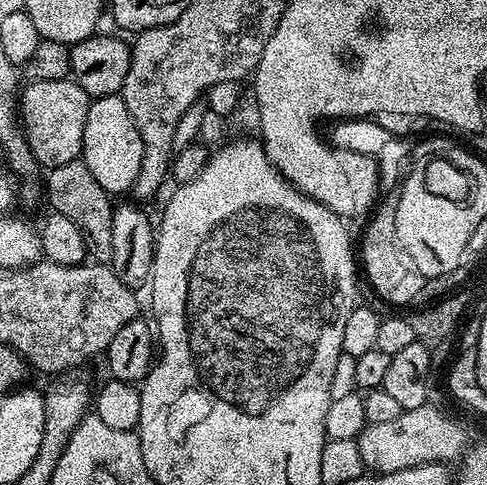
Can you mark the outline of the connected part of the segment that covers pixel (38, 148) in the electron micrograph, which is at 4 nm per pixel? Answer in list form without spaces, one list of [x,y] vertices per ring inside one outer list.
[[[67,78],[65,80],[39,80],[28,82],[24,89],[22,90],[20,96],[20,118],[23,124],[23,129],[25,132],[25,136],[27,138],[27,143],[31,149],[32,158],[39,164],[39,162],[43,165],[42,168],[48,169],[53,166],[61,166],[64,163],[69,163],[71,161],[76,161],[80,158],[80,155],[83,152],[83,137],[84,137],[84,127],[85,127],[85,119],[88,117],[88,107],[90,105],[91,98],[83,90],[79,84],[77,84],[74,80]]]

